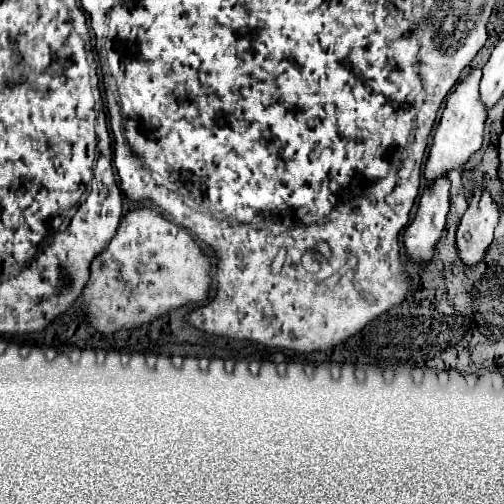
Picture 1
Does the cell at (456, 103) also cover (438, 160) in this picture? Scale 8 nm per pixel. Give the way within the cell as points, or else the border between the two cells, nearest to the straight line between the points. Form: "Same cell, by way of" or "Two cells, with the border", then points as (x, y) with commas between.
Same cell, by way of (468, 117)

